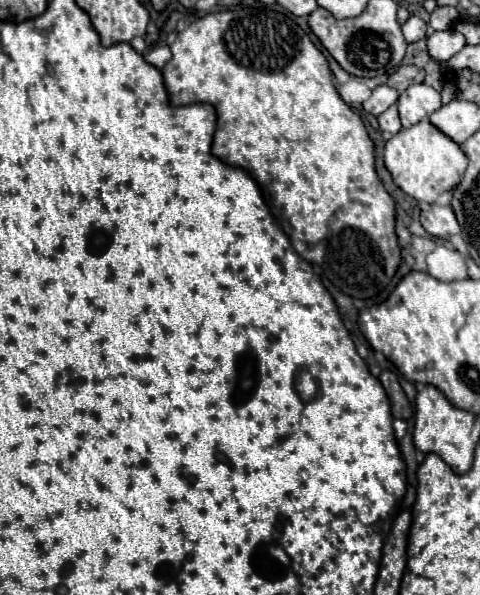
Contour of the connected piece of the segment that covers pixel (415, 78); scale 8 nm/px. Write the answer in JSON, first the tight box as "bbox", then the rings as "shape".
{"bbox":[387,66,425,92],"shape":[[[399,66],[395,74],[389,76],[387,84],[393,86],[397,92],[407,90],[411,84],[421,84],[425,80],[425,70],[417,66]]]}

